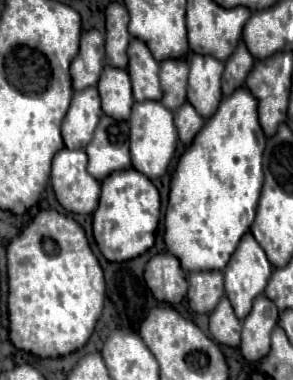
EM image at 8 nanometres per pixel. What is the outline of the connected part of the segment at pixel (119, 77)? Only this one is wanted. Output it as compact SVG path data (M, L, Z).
M105 66L97 90L101 94L101 108L107 116L117 120L129 120L133 94L131 94L131 80L127 70Z

